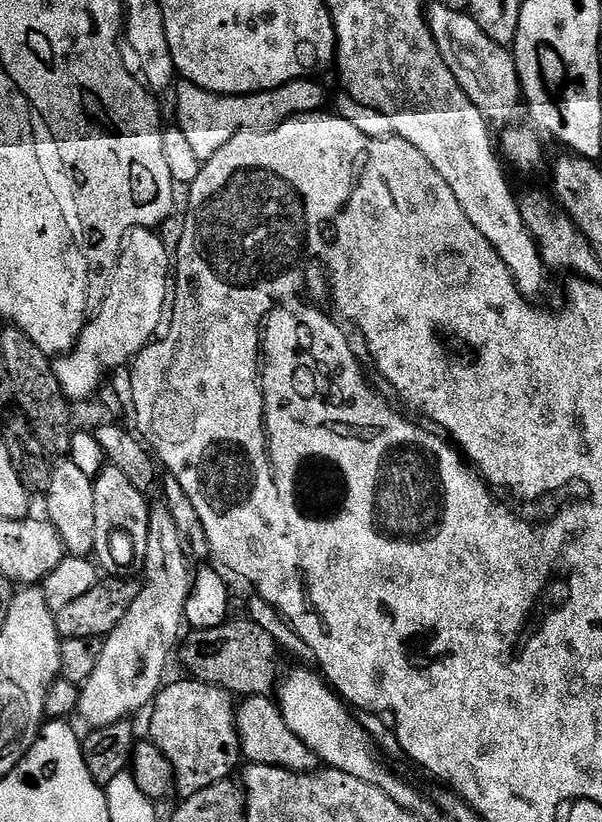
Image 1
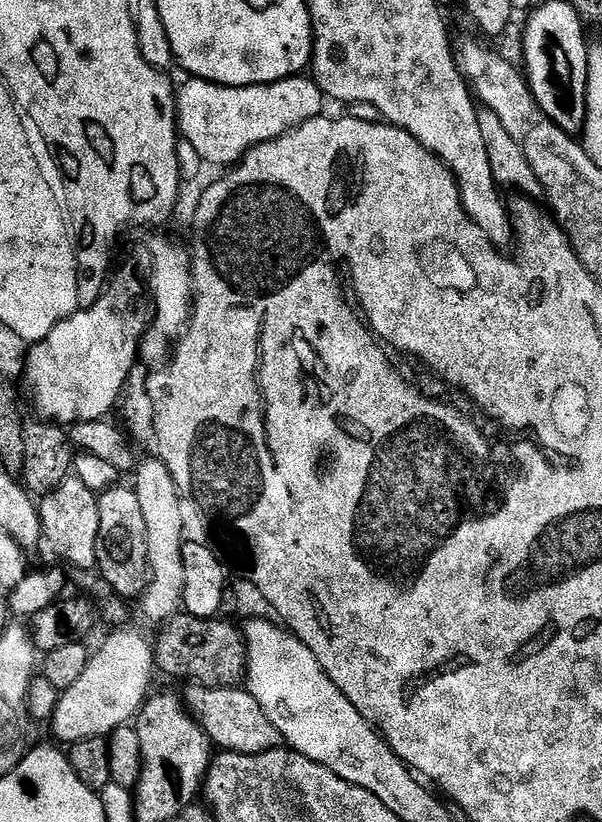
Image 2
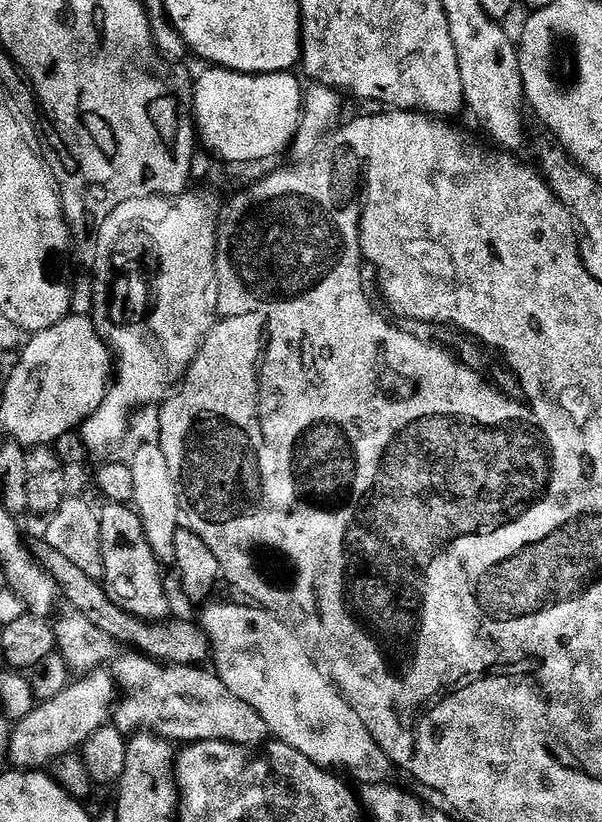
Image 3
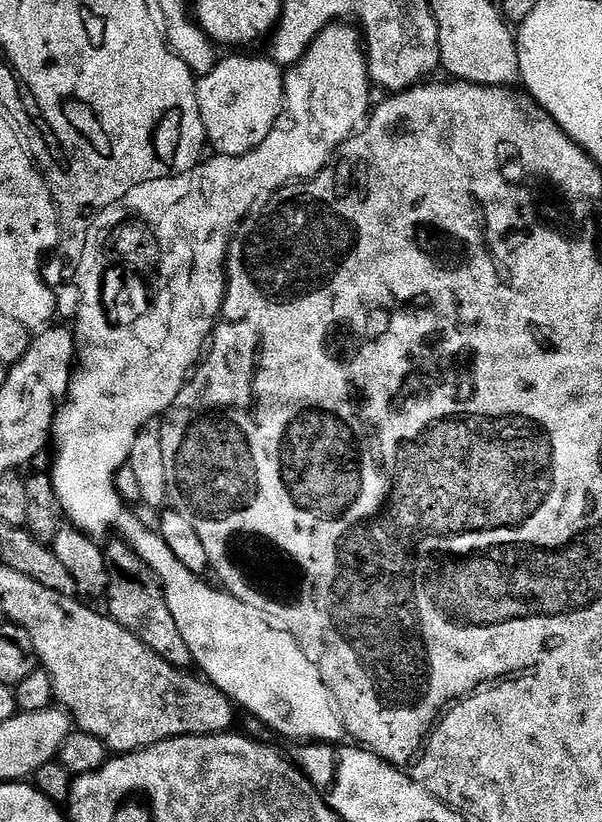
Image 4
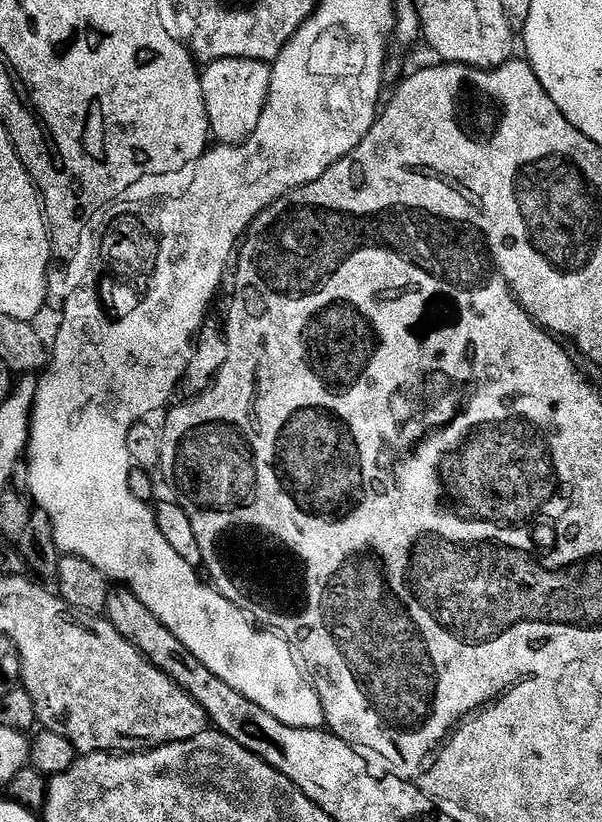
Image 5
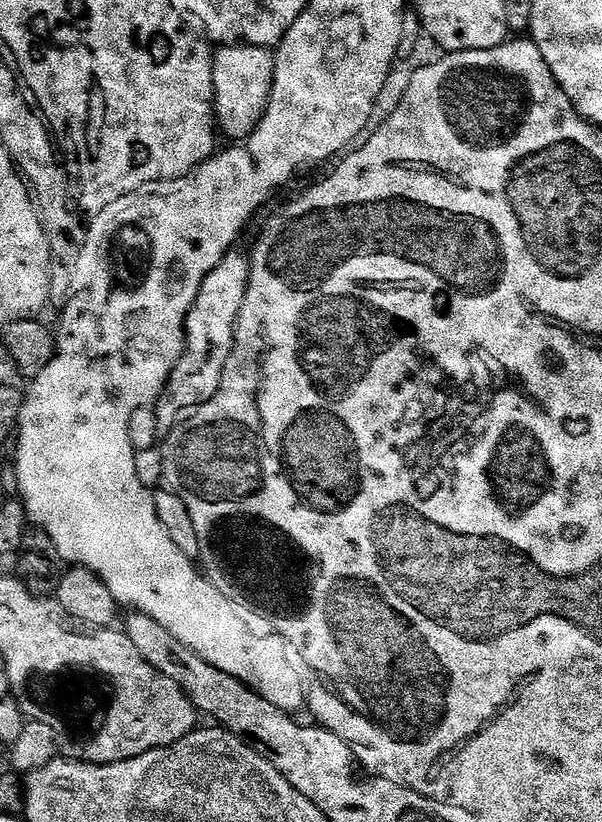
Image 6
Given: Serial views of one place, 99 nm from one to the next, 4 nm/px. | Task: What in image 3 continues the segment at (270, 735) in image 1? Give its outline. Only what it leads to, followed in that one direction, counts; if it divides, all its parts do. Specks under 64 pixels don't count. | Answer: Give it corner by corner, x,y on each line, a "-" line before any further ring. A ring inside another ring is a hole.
120,650
116,656
114,679
122,689
122,695
114,708
116,728
125,734
142,731
155,732
165,740
179,742
187,746
197,744
199,740
224,740
227,744
240,744
243,748
260,746
269,739
270,733
266,722
262,722
262,714
254,710
254,706
246,706
238,694
230,694
215,671
204,666
191,664
162,664
150,656
135,650

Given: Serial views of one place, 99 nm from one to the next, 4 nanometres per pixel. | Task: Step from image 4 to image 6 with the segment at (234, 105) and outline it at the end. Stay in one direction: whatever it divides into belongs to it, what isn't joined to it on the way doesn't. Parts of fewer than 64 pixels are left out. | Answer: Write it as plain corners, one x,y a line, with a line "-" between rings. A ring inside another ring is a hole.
229,44
215,49
212,58
212,81
214,82
214,115
221,133
233,136
233,141
243,141
258,126
268,106
268,96
272,92
272,75
274,74
275,55
269,49
259,48
253,44

